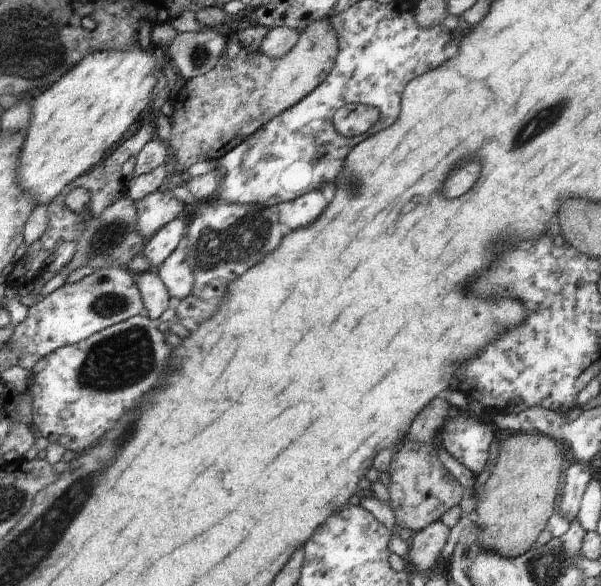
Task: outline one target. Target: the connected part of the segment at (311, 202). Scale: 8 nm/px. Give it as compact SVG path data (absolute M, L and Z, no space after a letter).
M313 191L296 201L289 201L275 206L279 213L280 221L292 230L309 226L315 222L321 212L325 210L327 202L323 199L321 191Z

